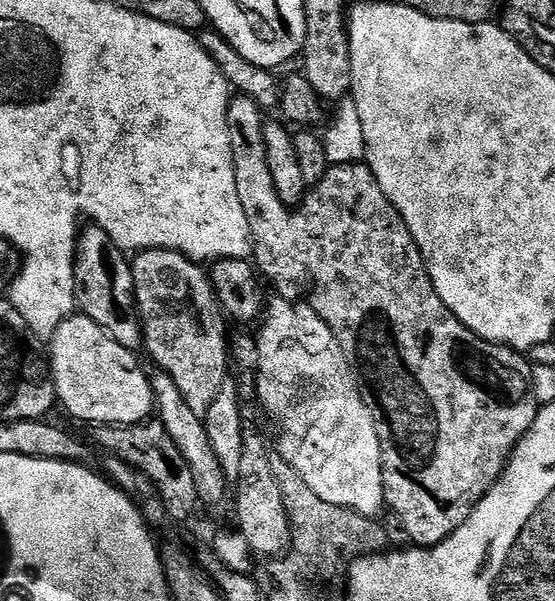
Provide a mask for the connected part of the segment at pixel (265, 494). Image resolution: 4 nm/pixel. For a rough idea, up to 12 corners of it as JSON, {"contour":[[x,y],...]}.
{"contour":[[243,430],[235,500],[252,553],[275,558],[290,545],[268,449]]}

